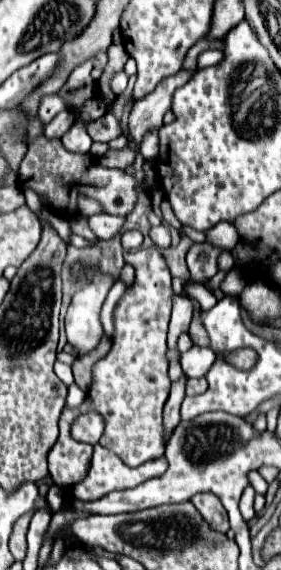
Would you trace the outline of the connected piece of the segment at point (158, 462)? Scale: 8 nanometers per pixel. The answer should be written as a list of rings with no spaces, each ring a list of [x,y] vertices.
[[[95,445],[95,453],[93,453],[93,465],[89,469],[89,473],[85,475],[85,479],[81,479],[79,483],[71,485],[67,491],[67,499],[69,501],[97,501],[113,491],[121,491],[121,489],[133,489],[137,487],[139,483],[147,481],[147,479],[153,479],[157,475],[163,475],[167,469],[167,459],[165,457],[159,457],[159,459],[153,459],[153,461],[147,461],[143,463],[141,467],[127,467],[121,463],[121,459],[113,453],[113,451],[107,451],[105,447],[101,445]]]

